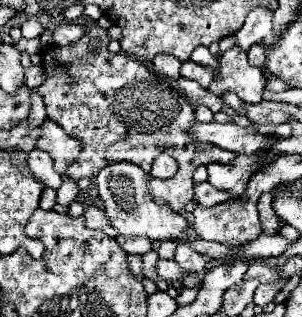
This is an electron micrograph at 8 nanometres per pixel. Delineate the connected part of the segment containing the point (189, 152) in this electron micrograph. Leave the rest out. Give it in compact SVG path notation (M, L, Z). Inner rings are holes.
M92 21L86 25L88 33L76 45L50 45L42 51L46 81L38 87L38 93L44 97L48 119L82 143L80 157L66 169L66 177L74 181L82 177L94 179L96 171L114 163L114 159L128 159L150 173L154 157L168 153L176 159L178 173L170 179L152 177L148 187L158 203L168 203L174 211L182 211L194 196L194 169L206 163L231 163L236 153L220 147L198 149L196 141L186 133L186 127L194 121L194 109L180 95L176 81L156 75L144 63L124 53L110 53L106 29L100 29ZM88 39L98 39L94 53L88 51Z

